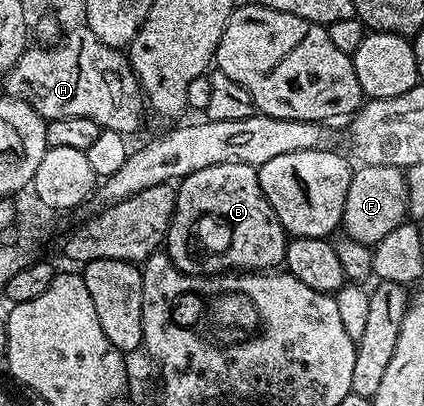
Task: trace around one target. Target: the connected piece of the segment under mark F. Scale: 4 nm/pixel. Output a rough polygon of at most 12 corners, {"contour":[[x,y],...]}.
{"contour":[[360,165],[342,229],[373,247],[408,217],[398,167]]}

